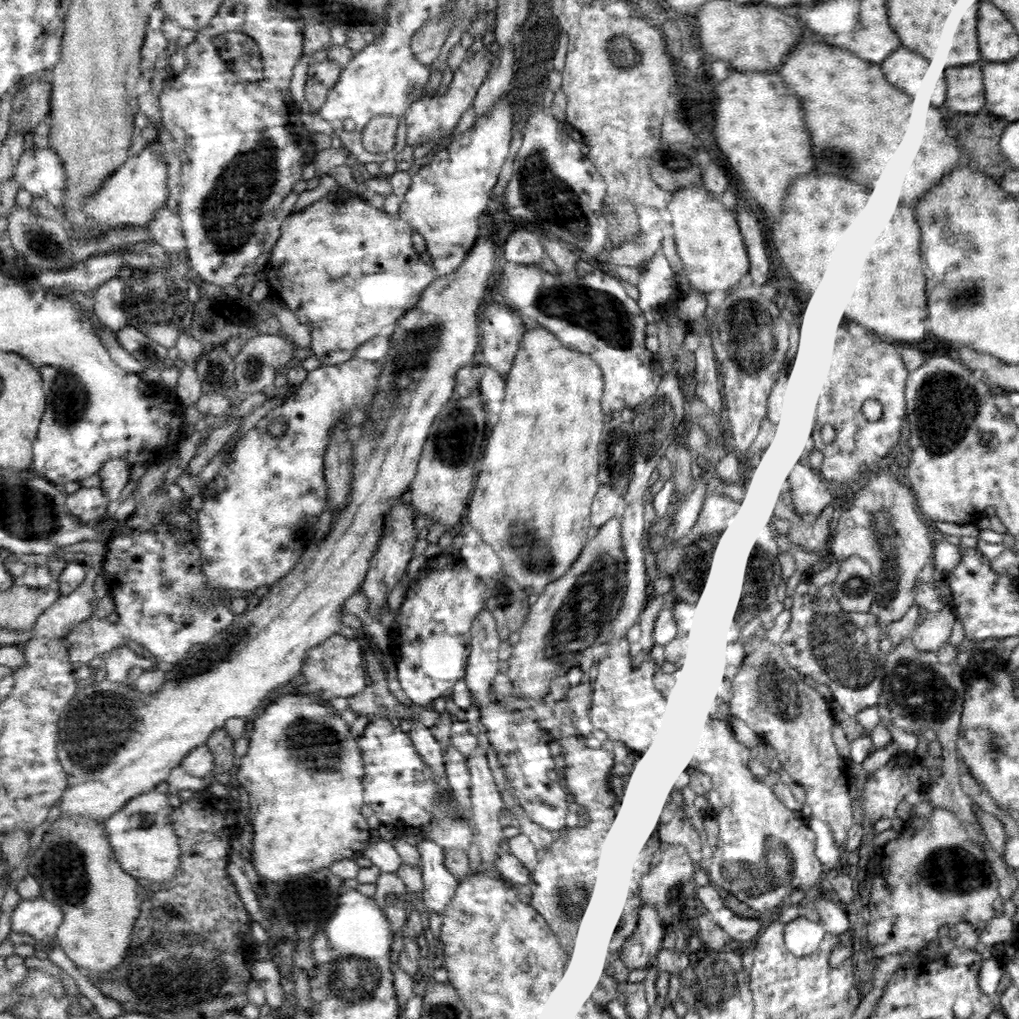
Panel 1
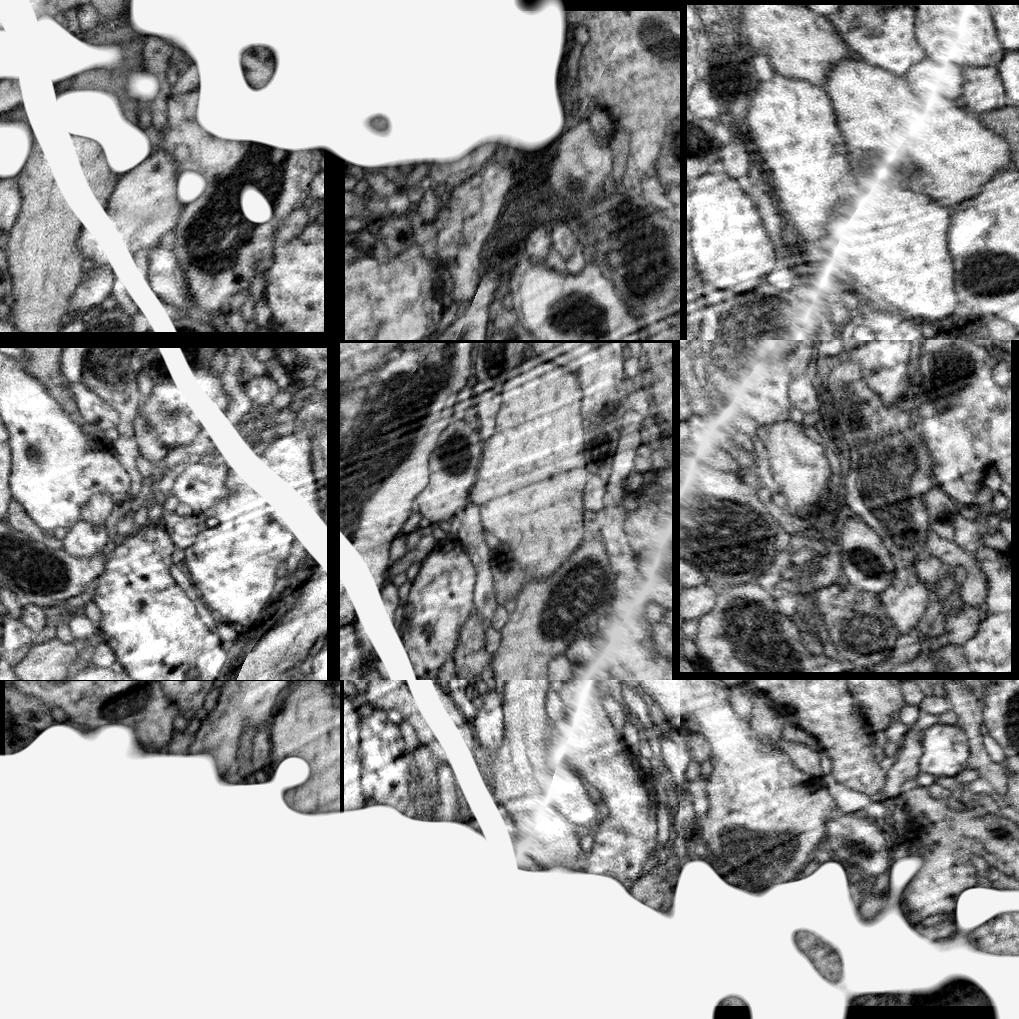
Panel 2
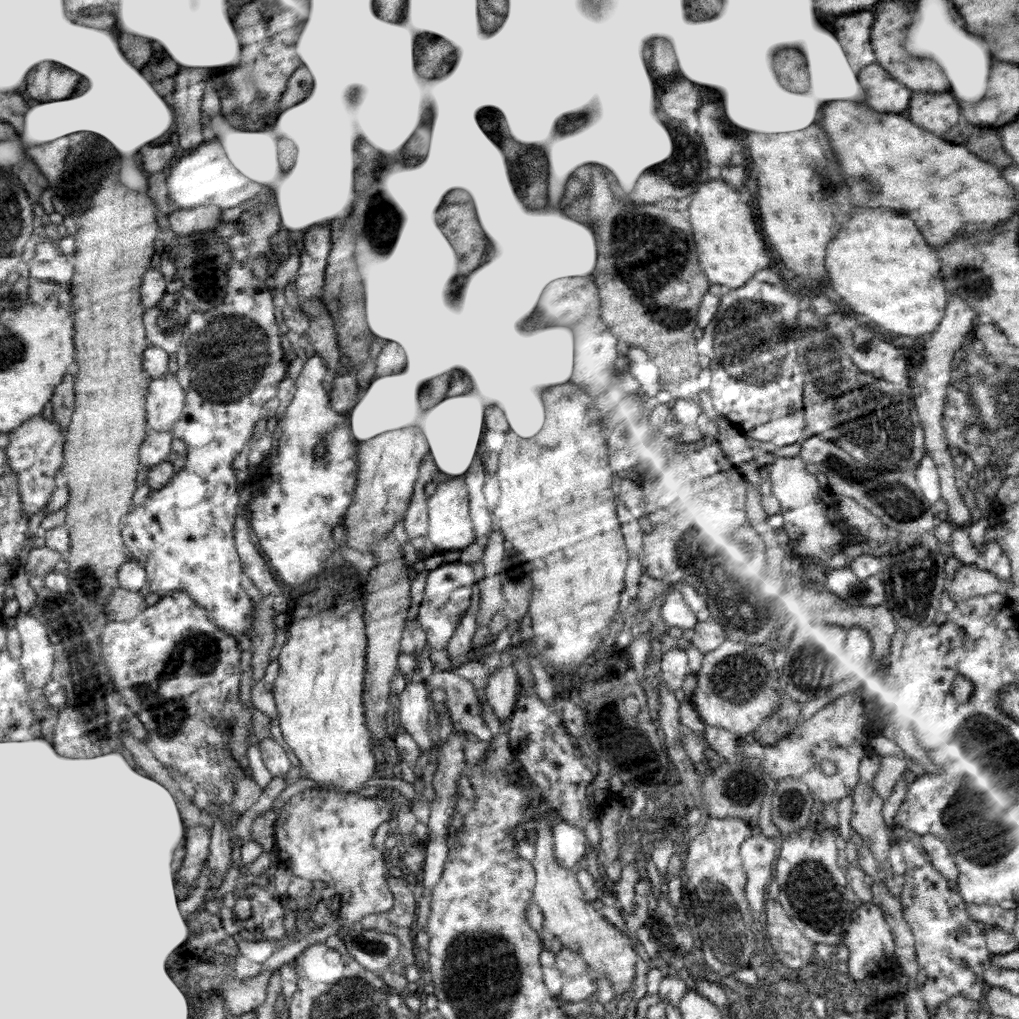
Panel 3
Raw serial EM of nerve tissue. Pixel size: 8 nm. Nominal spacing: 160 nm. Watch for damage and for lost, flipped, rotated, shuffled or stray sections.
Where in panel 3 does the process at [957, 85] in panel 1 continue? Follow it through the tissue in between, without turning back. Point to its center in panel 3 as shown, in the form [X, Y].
[935, 112]

